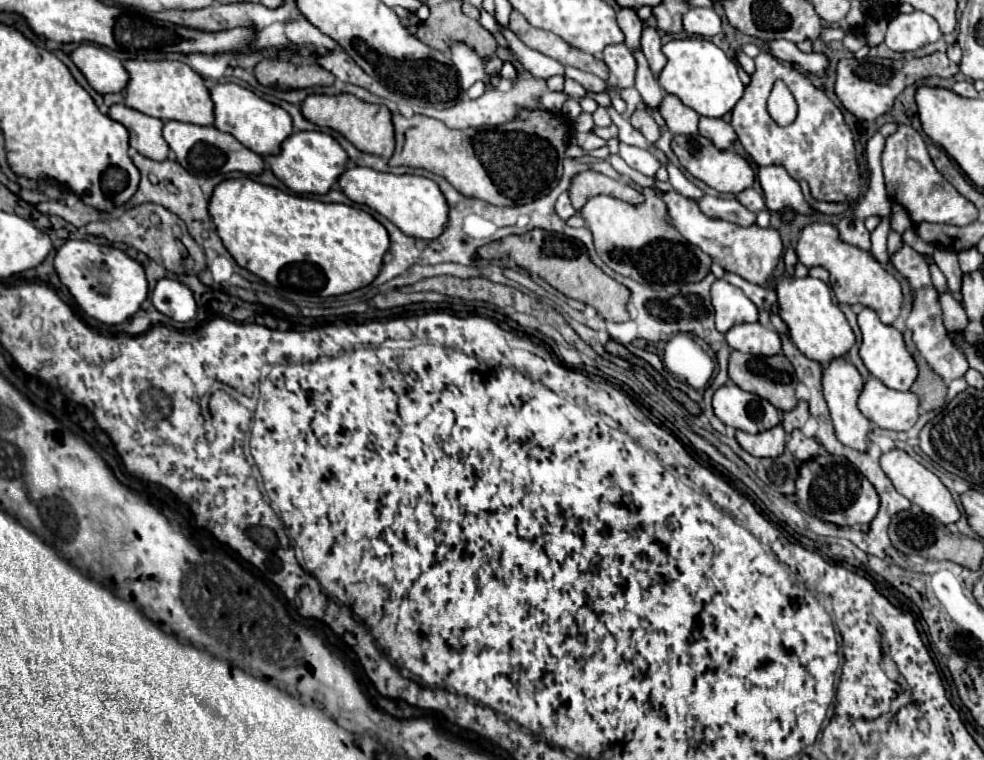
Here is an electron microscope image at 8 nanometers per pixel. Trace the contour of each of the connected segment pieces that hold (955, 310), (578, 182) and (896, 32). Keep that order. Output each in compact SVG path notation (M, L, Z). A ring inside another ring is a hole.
M940 295L940 305L944 311L944 321L950 331L963 331L968 325L968 317L963 306L954 301L952 295Z
M592 169L576 173L572 177L568 193L570 193L570 203L576 211L580 211L580 207L584 207L584 203L594 195L610 195L610 197L616 197L620 201L634 203L634 205L644 201L642 193L636 191L634 187L620 183L620 181L614 181L602 173L592 171Z
M924 11L898 13L886 31L884 43L892 51L916 51L928 43L934 43L942 37L940 27L934 17Z

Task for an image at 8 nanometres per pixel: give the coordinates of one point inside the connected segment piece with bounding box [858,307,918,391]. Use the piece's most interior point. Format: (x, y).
(883, 351)

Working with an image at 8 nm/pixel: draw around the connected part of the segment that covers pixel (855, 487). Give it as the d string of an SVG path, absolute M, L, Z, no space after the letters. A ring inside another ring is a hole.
M826 451L800 465L794 495L802 511L840 527L868 525L876 517L880 505L872 483L868 483L868 479L846 457L836 457Z

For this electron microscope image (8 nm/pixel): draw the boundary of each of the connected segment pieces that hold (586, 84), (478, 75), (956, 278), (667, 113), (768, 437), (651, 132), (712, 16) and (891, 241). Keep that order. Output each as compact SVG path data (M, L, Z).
M566 67L564 71L564 77L570 77L574 81L578 81L586 91L590 93L600 93L606 89L606 81L602 81L600 77L592 75L592 73L586 73L586 71L580 71L576 67Z
M464 43L452 45L452 63L460 73L464 91L468 91L476 81L484 81L484 59L470 47L464 47Z
M938 247L935 248L933 253L933 260L938 265L940 270L944 273L948 287L953 295L956 297L955 299L962 303L962 295L960 294L961 284L963 272L960 269L957 253L954 251L942 251L942 249L937 250Z
M664 95L664 103L660 107L660 113L668 125L668 129L674 135L694 135L698 133L698 119L700 115L680 103L674 95Z
M776 425L768 431L750 435L744 431L736 431L736 441L744 451L748 451L754 457L776 457L784 453L784 443L786 443L786 433L782 425Z
M638 107L638 109L632 113L630 123L632 123L632 127L634 127L636 131L640 131L640 133L646 137L648 143L654 143L654 141L660 137L660 127L656 125L654 117L652 117L646 109L642 109L642 107Z
M692 7L682 15L682 27L688 35L712 37L720 33L720 17L710 7Z
M890 231L887 239L887 248L890 257L892 257L894 253L898 253L902 247L904 247L902 235L900 235L900 233L896 233L896 231Z

